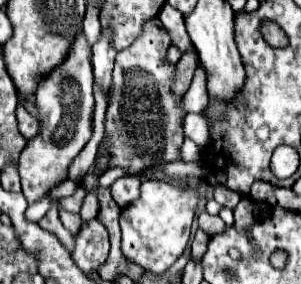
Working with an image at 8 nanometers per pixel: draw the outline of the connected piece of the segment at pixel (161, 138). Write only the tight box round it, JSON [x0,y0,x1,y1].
[106,18,182,174]

